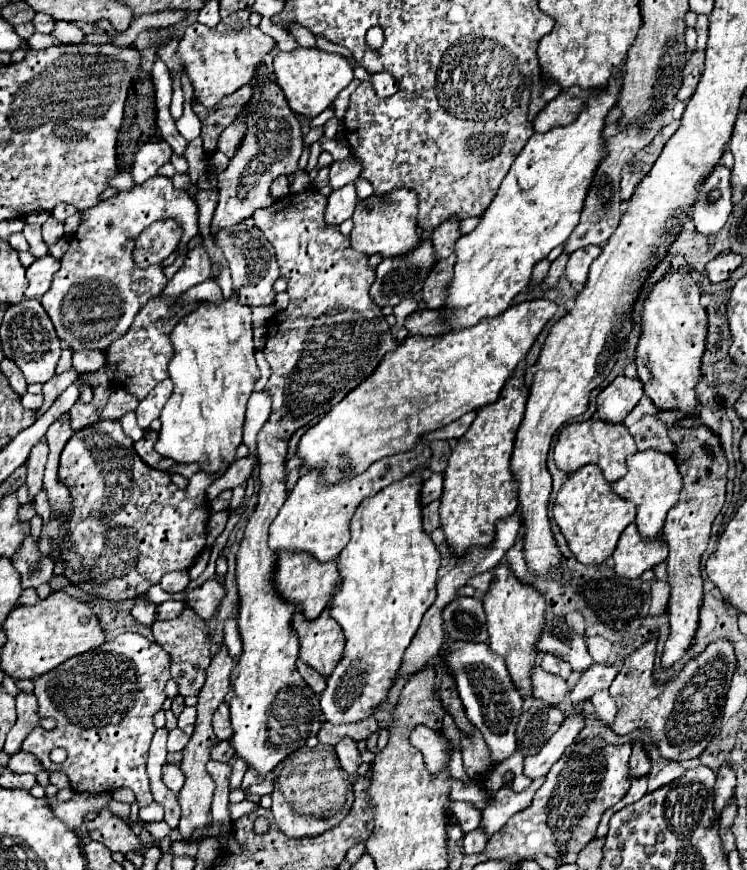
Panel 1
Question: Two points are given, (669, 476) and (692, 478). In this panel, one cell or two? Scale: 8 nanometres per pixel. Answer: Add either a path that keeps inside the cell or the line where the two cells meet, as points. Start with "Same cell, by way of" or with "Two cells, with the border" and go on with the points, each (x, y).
Two cells, with the border (661, 538), (660, 535), (666, 522), (667, 514), (679, 502), (679, 496), (683, 489), (683, 479), (677, 468), (673, 453)

